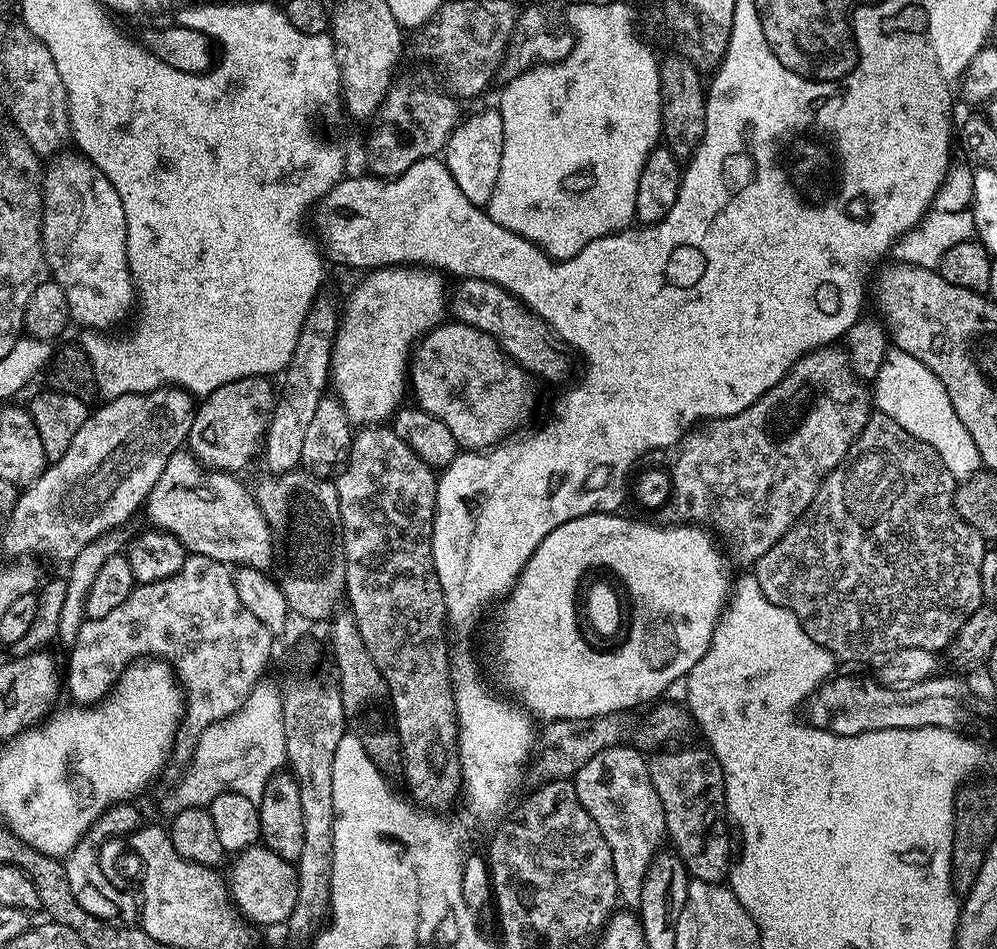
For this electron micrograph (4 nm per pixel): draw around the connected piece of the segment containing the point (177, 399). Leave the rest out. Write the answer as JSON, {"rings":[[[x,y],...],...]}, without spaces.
{"rings":[[[165,386],[156,388],[153,392],[135,392],[133,396],[113,396],[100,409],[93,411],[82,426],[82,430],[78,430],[78,434],[74,434],[74,442],[70,442],[70,447],[66,450],[66,454],[62,454],[62,458],[51,461],[45,467],[45,470],[33,484],[27,485],[20,492],[20,497],[14,508],[14,514],[8,528],[2,533],[4,540],[4,548],[8,552],[42,552],[46,556],[57,556],[64,562],[71,562],[78,554],[78,550],[82,550],[82,546],[86,546],[90,542],[94,542],[94,538],[109,532],[112,528],[119,528],[128,522],[128,518],[135,514],[136,511],[145,507],[148,496],[152,492],[154,482],[158,482],[158,478],[162,474],[162,470],[166,470],[166,466],[170,462],[170,458],[174,453],[181,451],[185,447],[188,435],[190,434],[190,426],[196,420],[196,410],[198,404],[192,393],[187,392],[180,386]]]}

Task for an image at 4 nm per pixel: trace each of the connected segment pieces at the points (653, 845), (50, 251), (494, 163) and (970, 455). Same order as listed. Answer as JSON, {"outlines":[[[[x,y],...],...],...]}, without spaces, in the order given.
{"outlines":[[[[636,746],[624,747],[607,748],[594,754],[576,772],[574,783],[578,802],[594,818],[598,830],[602,830],[602,838],[606,838],[606,846],[610,846],[619,899],[628,903],[625,905],[636,906],[652,859],[661,851],[660,843],[665,843],[666,829],[662,802],[658,802],[658,790],[654,790],[645,753]]],[[[75,151],[67,152],[57,155],[44,170],[44,257],[51,279],[62,286],[66,294],[69,317],[75,323],[77,320],[78,323],[85,324],[88,330],[104,330],[107,329],[104,328],[107,324],[122,319],[127,314],[128,307],[130,312],[134,304],[132,271],[128,268],[126,250],[126,210],[122,210],[122,198],[118,198],[118,190],[114,190],[110,178],[106,178],[102,170],[98,170],[95,162]]],[[[495,107],[485,112],[476,112],[473,116],[465,115],[457,123],[452,136],[444,146],[442,159],[454,182],[458,182],[458,190],[470,198],[470,202],[481,206],[487,205],[494,194],[494,186],[498,178],[498,170],[502,162],[502,114]]],[[[892,350],[884,357],[874,381],[874,404],[879,411],[885,412],[906,434],[914,434],[926,446],[934,446],[938,458],[950,470],[956,481],[965,480],[981,471],[978,446],[974,446],[974,438],[970,438],[966,426],[962,426],[962,418],[954,414],[954,406],[950,402],[950,394],[946,394],[946,386],[918,358],[899,350]]]]}

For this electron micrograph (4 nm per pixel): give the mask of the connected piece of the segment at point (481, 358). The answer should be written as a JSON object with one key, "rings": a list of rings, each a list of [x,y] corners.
{"rings":[[[441,322],[415,345],[410,361],[410,392],[416,395],[415,403],[420,409],[434,414],[438,422],[450,429],[461,449],[488,450],[507,441],[516,434],[511,432],[518,431],[527,422],[528,399],[532,396],[534,380],[490,334],[469,324],[448,323]]]}

